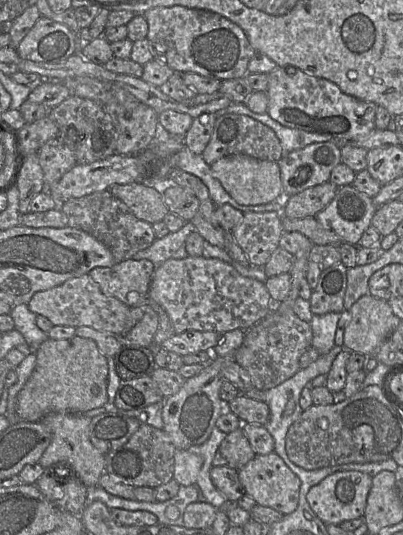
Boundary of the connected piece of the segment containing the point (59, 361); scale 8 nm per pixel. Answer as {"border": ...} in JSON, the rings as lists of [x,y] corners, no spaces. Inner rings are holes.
{"border":[[[77,335],[64,340],[48,338],[35,350],[35,355],[34,371],[18,394],[17,414],[23,422],[39,422],[50,413],[84,414],[108,402],[108,362],[93,340]]]}

